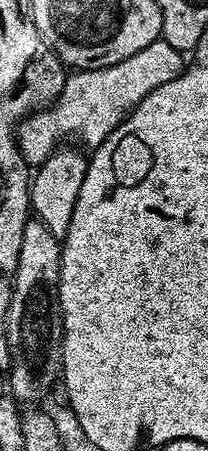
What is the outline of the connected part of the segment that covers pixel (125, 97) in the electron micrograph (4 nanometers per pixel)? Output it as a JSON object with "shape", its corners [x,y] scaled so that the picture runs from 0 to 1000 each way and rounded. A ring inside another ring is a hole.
{"shape":[[[764,82],[668,118],[611,126],[611,135],[572,135],[495,153],[356,155],[337,164],[351,169],[288,186],[293,204],[260,228],[87,271],[82,326],[120,359],[144,373],[192,370],[288,319],[274,315],[327,299],[370,299],[380,315],[413,317],[428,330],[462,330],[601,266],[606,255],[659,239],[707,206],[870,166],[870,131],[875,115],[803,100],[788,84]]]}

